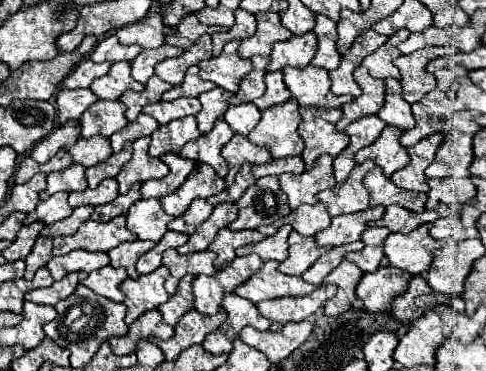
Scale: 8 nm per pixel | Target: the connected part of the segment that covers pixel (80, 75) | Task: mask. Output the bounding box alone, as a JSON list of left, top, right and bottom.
[62,59,110,89]

